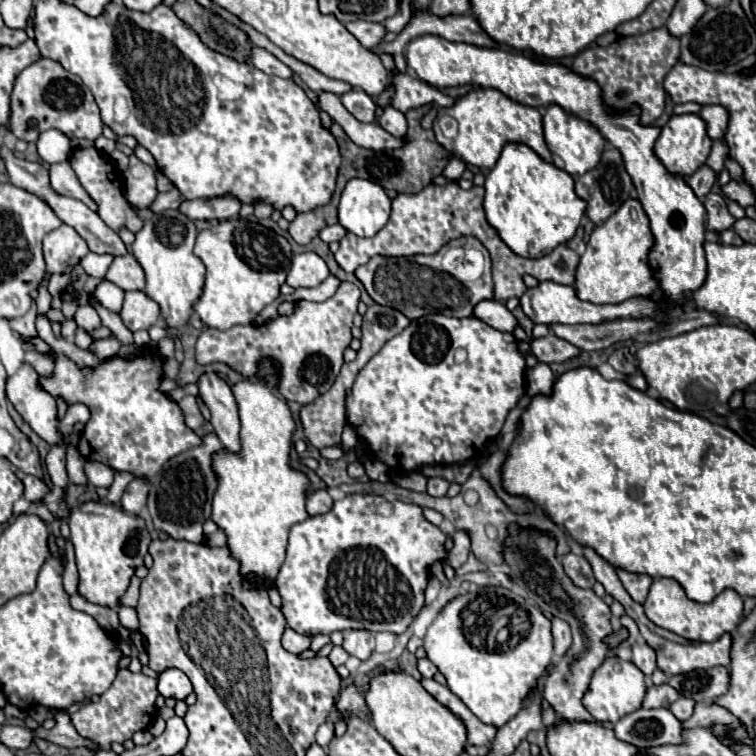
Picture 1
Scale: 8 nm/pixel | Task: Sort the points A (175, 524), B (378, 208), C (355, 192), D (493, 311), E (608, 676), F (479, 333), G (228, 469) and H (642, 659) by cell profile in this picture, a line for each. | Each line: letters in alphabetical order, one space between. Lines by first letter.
A
B C
D
E
F
G
H

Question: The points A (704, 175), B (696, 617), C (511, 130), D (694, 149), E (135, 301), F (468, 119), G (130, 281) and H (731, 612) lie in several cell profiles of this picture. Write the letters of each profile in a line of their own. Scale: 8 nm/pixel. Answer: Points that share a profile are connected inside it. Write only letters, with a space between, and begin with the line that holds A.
A
B H
C F
D
E
G

